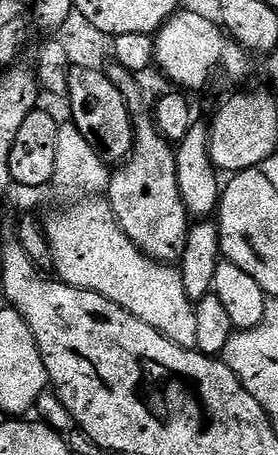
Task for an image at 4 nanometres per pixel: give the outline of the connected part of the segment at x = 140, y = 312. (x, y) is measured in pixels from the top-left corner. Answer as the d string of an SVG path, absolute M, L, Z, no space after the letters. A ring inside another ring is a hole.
M83 199L45 221L47 241L58 280L85 291L93 291L149 323L161 335L183 349L195 349L197 324L195 306L185 295L183 275L178 268L153 261L121 231L105 199Z

